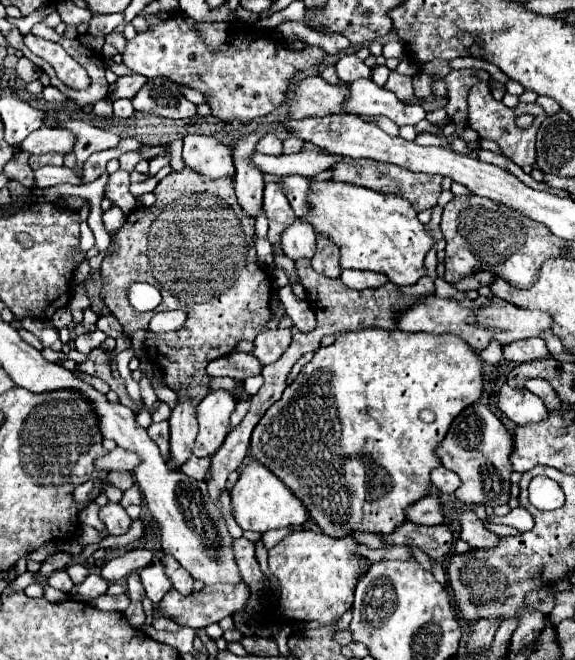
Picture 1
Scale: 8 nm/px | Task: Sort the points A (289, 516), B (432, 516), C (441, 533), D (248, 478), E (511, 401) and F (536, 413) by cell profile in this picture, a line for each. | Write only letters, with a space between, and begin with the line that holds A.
A D
B
C
E F

